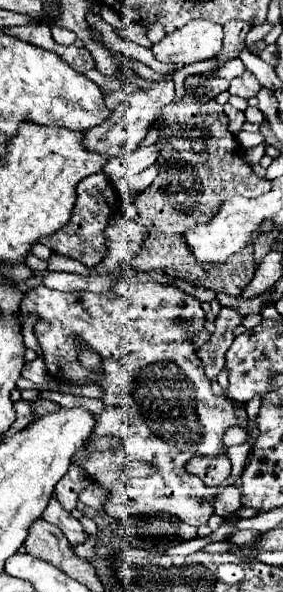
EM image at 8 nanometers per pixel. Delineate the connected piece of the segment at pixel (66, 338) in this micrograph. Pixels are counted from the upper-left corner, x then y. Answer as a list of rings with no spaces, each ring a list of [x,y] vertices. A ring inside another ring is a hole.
[[[122,281],[106,295],[90,295],[86,291],[82,295],[60,293],[38,285],[24,293],[20,311],[26,315],[42,315],[40,321],[34,323],[34,333],[52,377],[72,385],[80,385],[80,379],[94,379],[104,387],[102,401],[106,409],[96,415],[92,437],[116,435],[122,439],[122,447],[92,455],[82,447],[74,455],[94,481],[110,489],[104,513],[112,519],[170,513],[188,525],[206,525],[214,513],[214,499],[224,485],[208,487],[196,475],[188,475],[184,465],[196,455],[220,455],[224,431],[232,425],[246,427],[246,411],[236,407],[230,399],[212,395],[210,381],[198,357],[198,347],[192,341],[196,333],[190,329],[204,327],[206,323],[198,299],[176,285],[160,283]],[[178,317],[188,323],[178,325]],[[78,341],[100,355],[100,373],[80,363]],[[130,459],[154,463],[158,467],[156,475],[138,479],[134,487],[126,487],[126,471],[122,469],[128,467]]]

